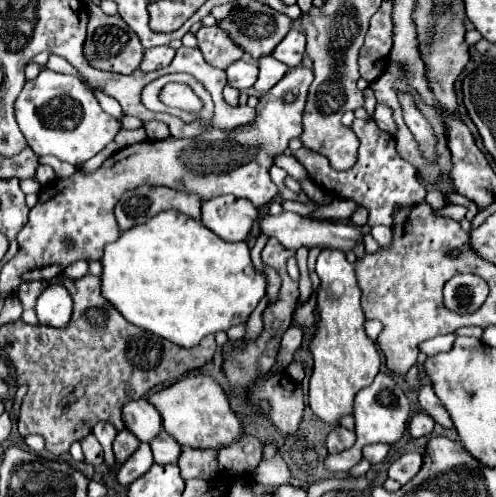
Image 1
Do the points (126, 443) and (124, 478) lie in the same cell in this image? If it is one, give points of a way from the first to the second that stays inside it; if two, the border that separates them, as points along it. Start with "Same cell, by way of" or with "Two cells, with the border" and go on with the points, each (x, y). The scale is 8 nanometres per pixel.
Two cells, with the border (117, 466), (124, 464), (135, 453), (135, 450), (137, 450), (140, 443)

